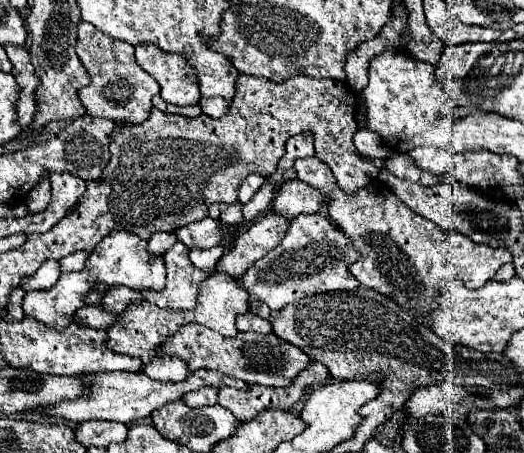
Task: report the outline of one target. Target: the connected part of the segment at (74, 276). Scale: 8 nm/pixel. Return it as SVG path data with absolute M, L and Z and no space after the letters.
M110 232L110 236L104 236L100 240L100 244L94 248L94 252L90 254L90 260L86 262L86 268L82 272L62 272L60 280L50 290L26 292L24 302L22 302L24 316L38 320L52 330L64 330L70 326L74 312L88 306L84 298L98 284L104 284L104 286L122 284L132 290L142 290L142 288L162 290L166 284L164 258L150 256L150 252L146 252L146 242L130 232Z

